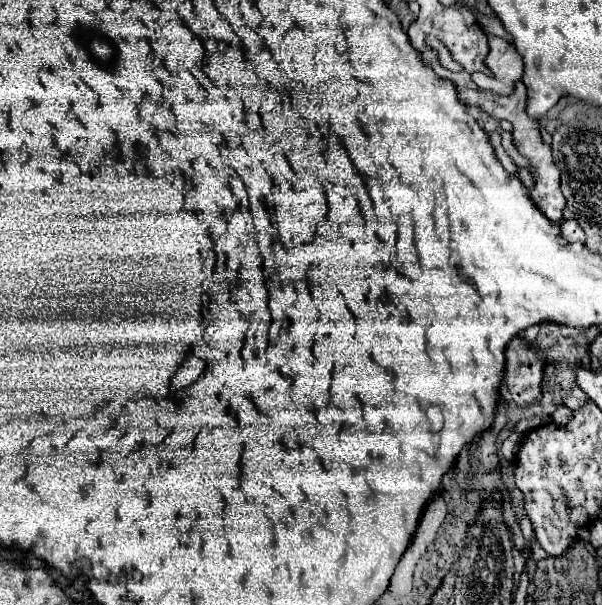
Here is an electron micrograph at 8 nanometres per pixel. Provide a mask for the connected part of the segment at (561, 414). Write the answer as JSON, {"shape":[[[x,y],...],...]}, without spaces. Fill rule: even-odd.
{"shape":[[[559,406],[551,416],[551,420],[559,426],[565,426],[565,422],[569,422],[569,418],[573,418],[573,410],[567,408],[567,406]]]}

